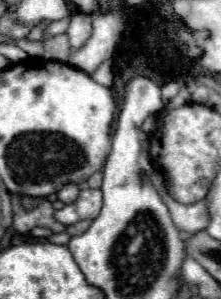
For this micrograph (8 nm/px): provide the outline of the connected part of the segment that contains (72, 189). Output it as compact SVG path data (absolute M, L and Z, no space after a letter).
M67 184L57 196L59 196L59 200L61 200L63 204L71 204L71 202L77 200L77 196L79 196L79 188L77 188L77 184Z

